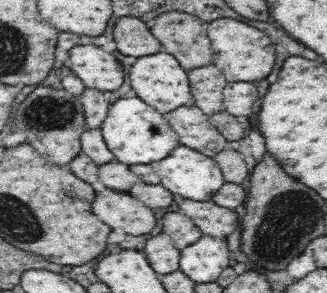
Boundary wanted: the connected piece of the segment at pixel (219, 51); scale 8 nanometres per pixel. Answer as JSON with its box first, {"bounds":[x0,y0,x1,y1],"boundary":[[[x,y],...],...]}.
{"bounds":[207,18,275,82],"boundary":[[[221,18],[211,22],[207,27],[207,35],[213,43],[215,65],[228,82],[257,81],[265,79],[271,73],[275,65],[275,49],[263,31],[249,27],[241,21]]]}

